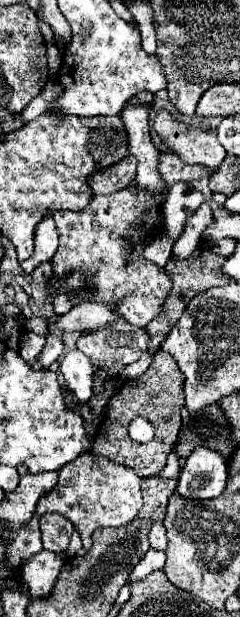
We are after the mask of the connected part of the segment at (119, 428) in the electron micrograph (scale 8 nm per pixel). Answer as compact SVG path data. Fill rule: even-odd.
M157 350L153 354L153 362L147 368L147 372L135 380L127 380L121 392L117 392L111 398L109 416L105 416L103 424L99 426L99 434L93 438L91 452L97 456L109 458L115 464L125 464L127 468L133 468L137 476L159 474L181 430L181 410L179 408L185 404L183 382L185 382L185 376L177 368L175 358L163 350ZM135 416L143 416L155 426L155 438L151 442L137 444L129 438L127 426Z

